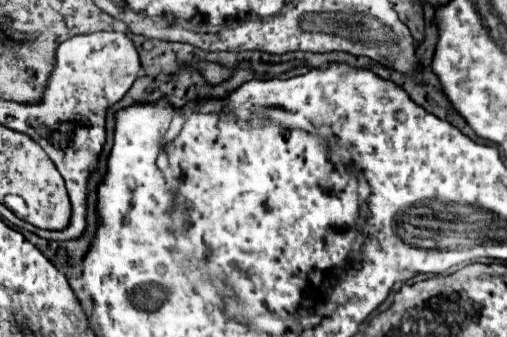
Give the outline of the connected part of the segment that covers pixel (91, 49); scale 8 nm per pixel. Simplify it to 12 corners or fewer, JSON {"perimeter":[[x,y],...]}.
{"perimeter":[[126,33],[56,47],[42,99],[22,121],[76,121],[52,153],[96,153],[104,109],[124,97],[140,59]]}

